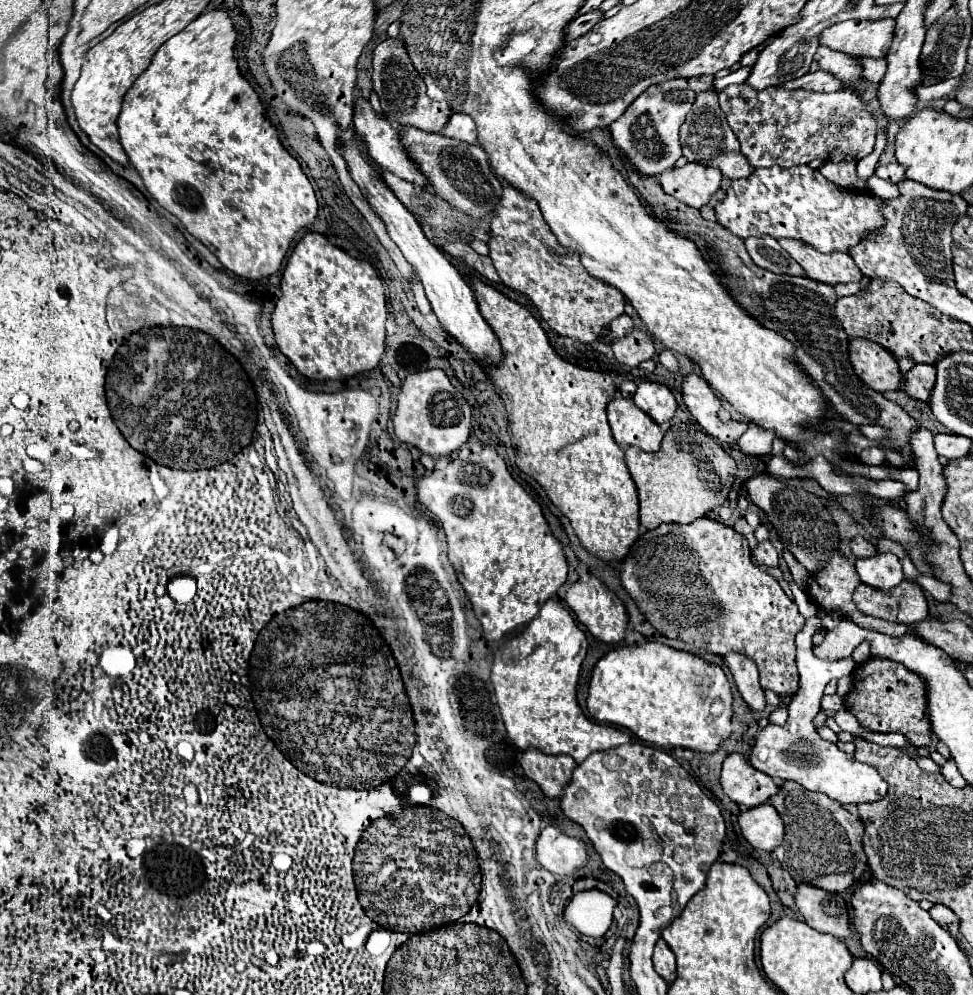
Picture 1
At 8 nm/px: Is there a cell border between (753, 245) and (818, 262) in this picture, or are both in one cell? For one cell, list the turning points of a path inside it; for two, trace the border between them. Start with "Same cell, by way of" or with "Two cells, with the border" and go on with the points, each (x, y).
Two cells, with the border (777, 239), (783, 250), (786, 250), (791, 255), (791, 258), (798, 262), (799, 266), (803, 267), (804, 273), (807, 273), (808, 277)

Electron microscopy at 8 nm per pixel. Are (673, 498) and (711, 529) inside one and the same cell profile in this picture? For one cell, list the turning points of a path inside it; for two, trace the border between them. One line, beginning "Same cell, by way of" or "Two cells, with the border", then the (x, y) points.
Two cells, with the border (648, 529), (657, 528), (657, 526), (660, 526), (662, 523), (690, 524), (691, 522), (694, 522), (697, 518), (702, 518), (703, 516), (707, 515)

